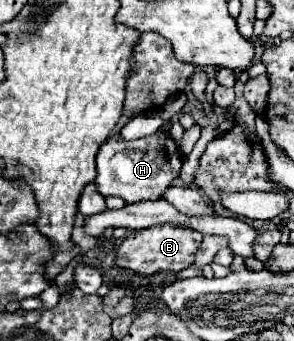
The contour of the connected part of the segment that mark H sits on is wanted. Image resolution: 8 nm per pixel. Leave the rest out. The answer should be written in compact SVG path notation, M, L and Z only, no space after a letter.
M156 132L142 140L130 142L114 134L106 142L100 146L96 156L98 176L94 180L98 192L104 196L120 196L128 204L140 200L158 200L182 168L182 154L174 140L164 132Z

